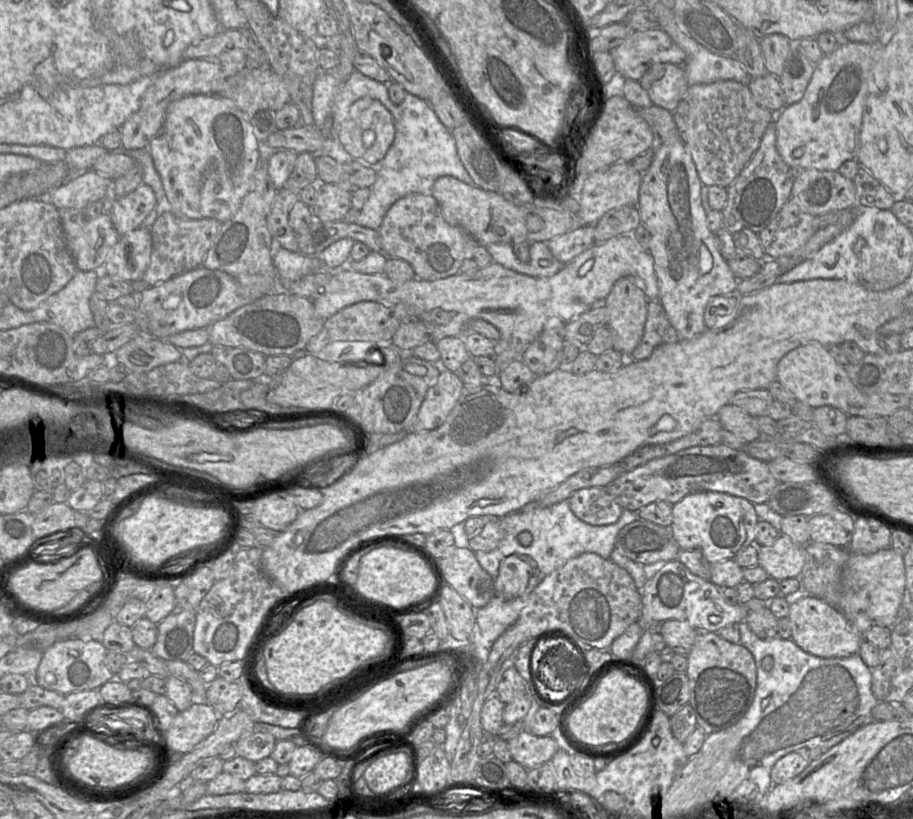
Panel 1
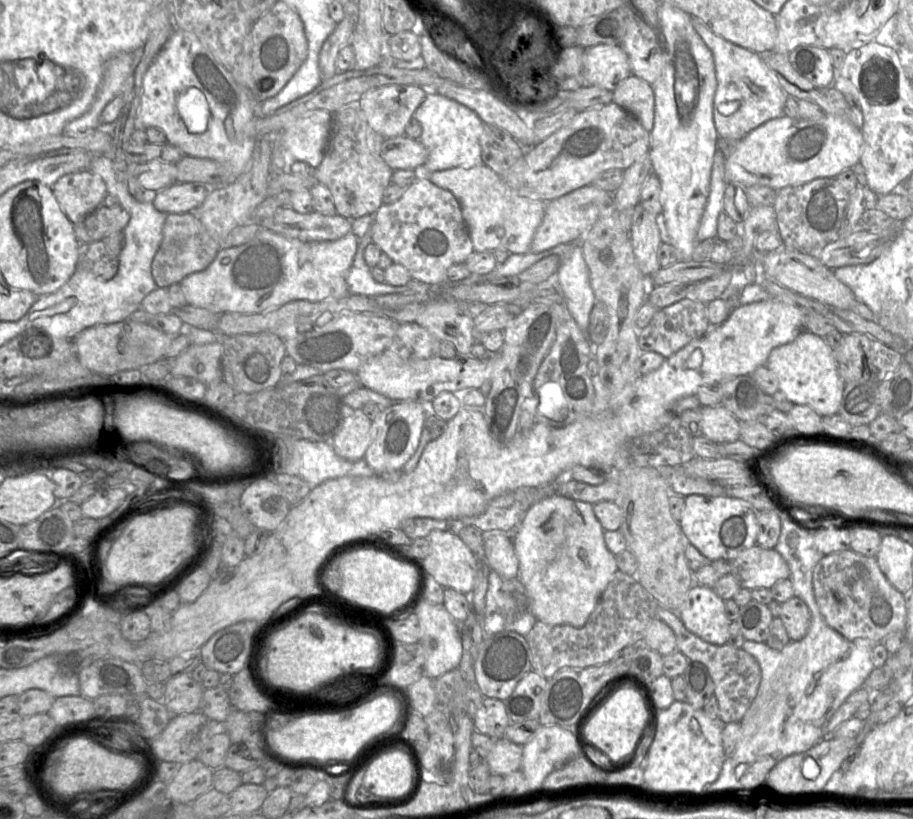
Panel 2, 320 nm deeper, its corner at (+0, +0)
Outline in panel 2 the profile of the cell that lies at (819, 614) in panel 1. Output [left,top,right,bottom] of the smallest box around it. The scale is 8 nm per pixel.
[781,596,811,641]

